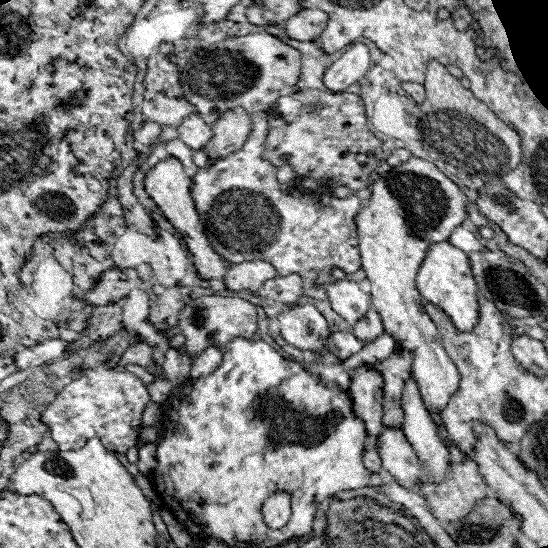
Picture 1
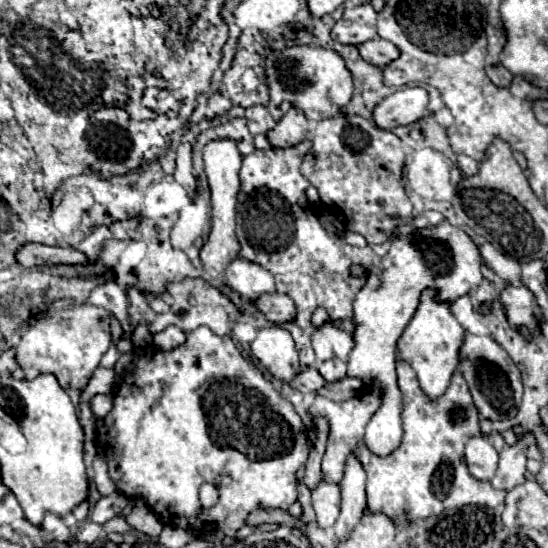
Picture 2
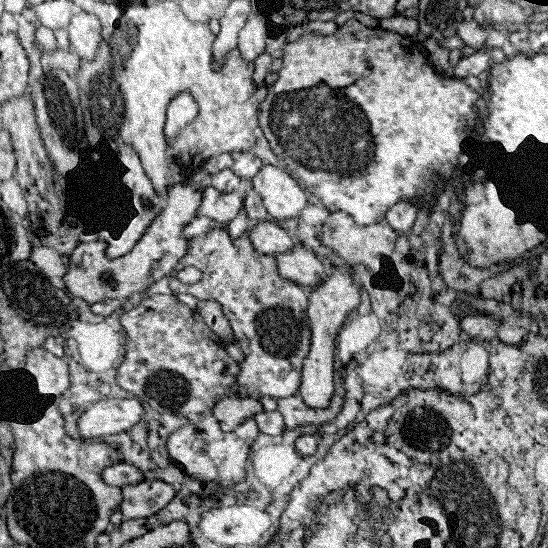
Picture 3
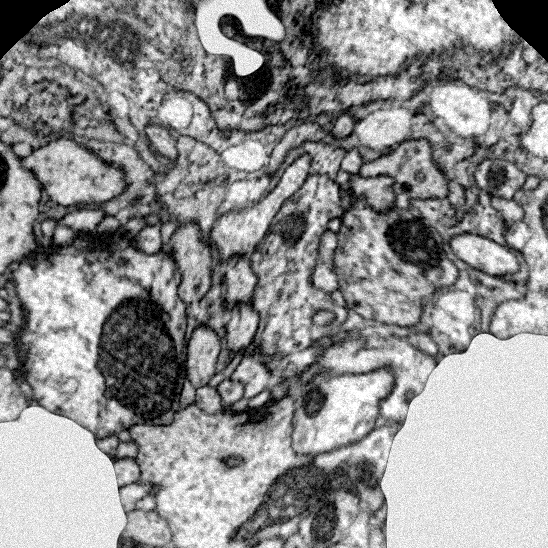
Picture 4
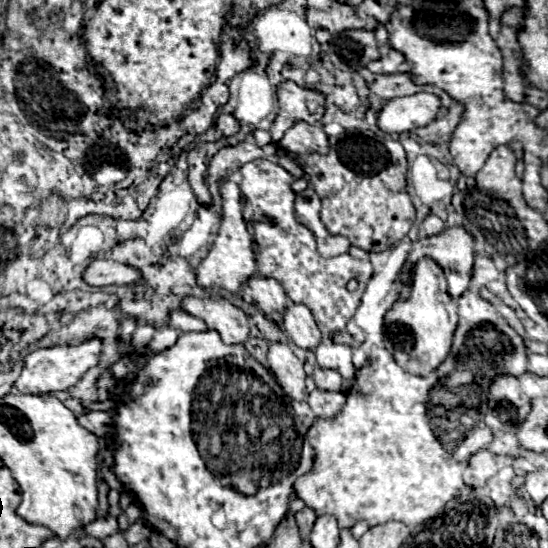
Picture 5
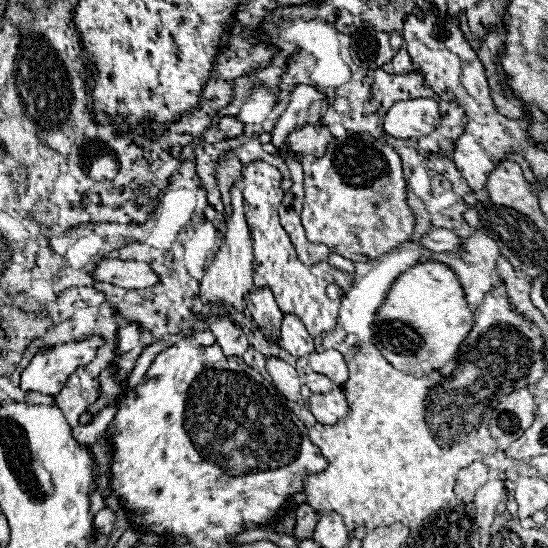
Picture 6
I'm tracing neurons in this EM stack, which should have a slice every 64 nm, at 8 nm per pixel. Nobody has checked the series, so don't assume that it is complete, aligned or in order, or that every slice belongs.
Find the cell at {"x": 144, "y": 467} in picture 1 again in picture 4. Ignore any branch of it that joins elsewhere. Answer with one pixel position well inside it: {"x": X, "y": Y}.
{"x": 63, "y": 236}

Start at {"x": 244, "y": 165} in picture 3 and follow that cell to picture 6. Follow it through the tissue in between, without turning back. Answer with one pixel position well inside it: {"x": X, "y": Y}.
{"x": 328, "y": 410}

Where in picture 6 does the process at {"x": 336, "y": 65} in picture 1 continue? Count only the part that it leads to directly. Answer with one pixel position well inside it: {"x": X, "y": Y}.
{"x": 416, "y": 119}

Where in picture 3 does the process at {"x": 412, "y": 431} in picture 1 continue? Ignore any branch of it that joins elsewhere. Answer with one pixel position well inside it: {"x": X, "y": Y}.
{"x": 238, "y": 10}

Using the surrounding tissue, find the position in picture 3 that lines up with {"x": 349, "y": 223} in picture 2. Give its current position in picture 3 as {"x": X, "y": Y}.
{"x": 191, "y": 318}

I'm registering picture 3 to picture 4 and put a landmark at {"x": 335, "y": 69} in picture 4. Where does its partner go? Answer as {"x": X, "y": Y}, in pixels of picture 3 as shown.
{"x": 355, "y": 475}

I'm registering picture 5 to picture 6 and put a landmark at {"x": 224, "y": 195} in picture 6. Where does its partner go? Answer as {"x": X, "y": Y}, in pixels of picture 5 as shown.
{"x": 221, "y": 200}

